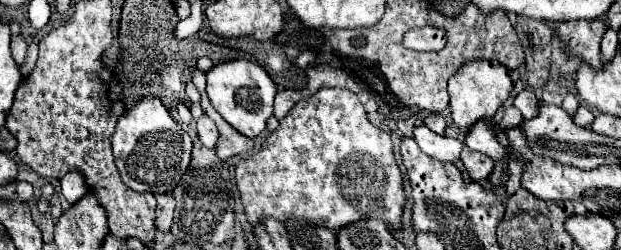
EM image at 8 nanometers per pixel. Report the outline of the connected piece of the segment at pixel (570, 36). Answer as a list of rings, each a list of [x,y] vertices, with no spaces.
[[[603,18],[595,20],[583,20],[583,22],[559,22],[553,24],[553,32],[559,36],[559,40],[571,48],[571,58],[577,58],[591,68],[601,68],[601,54],[599,44],[605,34],[605,22]]]

